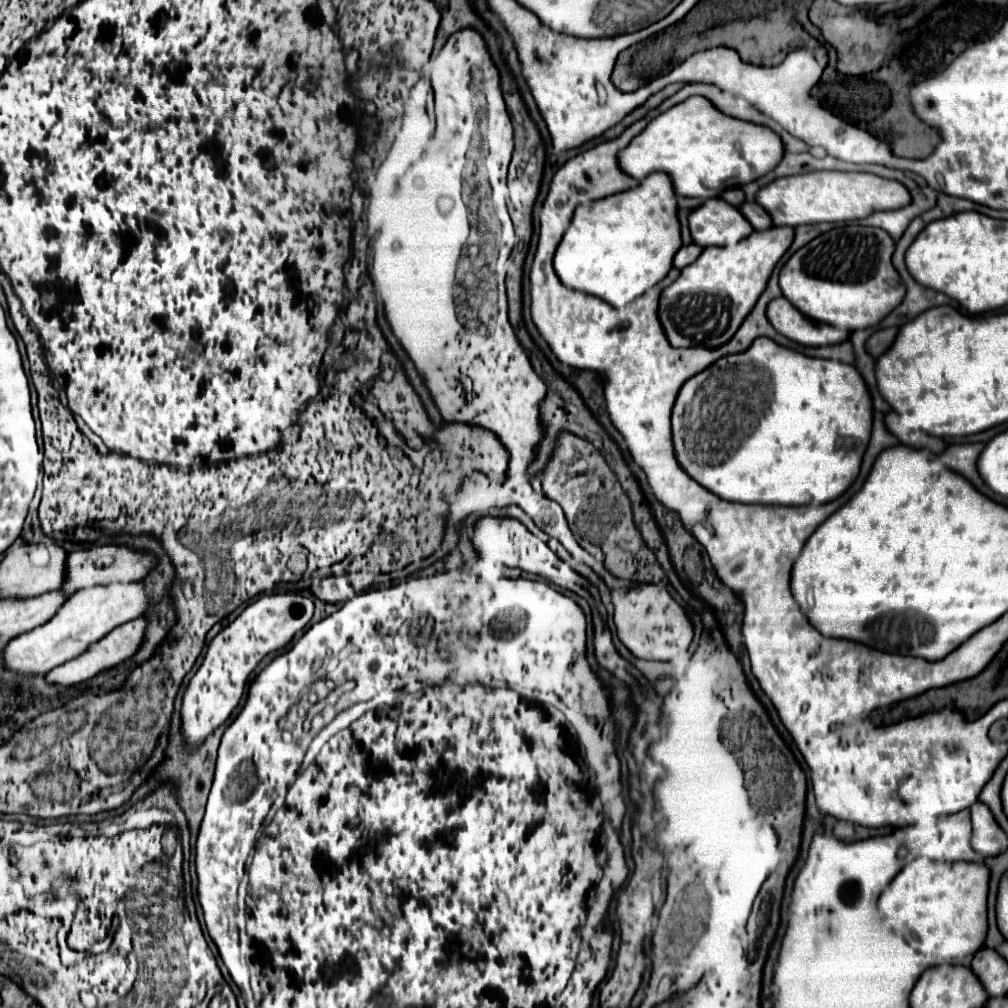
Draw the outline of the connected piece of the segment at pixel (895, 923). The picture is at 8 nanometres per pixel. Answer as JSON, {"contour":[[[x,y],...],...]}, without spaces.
{"contour":[[[910,860],[900,874],[880,894],[878,908],[890,920],[892,930],[900,934],[918,952],[932,954],[940,960],[960,960],[968,954],[976,954],[984,946],[986,938],[986,898],[988,898],[990,870],[976,862],[932,862]]]}

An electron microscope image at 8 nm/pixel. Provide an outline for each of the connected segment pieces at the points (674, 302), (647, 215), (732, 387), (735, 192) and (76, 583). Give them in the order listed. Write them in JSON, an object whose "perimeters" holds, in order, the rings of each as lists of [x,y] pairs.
{"perimeters":[[[[772,226],[762,232],[752,232],[748,238],[744,238],[742,242],[732,244],[732,246],[704,248],[700,258],[696,262],[692,262],[690,266],[686,266],[680,272],[680,276],[660,296],[658,318],[660,318],[660,324],[664,328],[668,342],[674,348],[718,348],[718,346],[726,344],[736,334],[736,330],[740,328],[744,318],[754,308],[760,294],[764,292],[766,282],[768,282],[776,262],[784,256],[788,246],[792,244],[792,238],[794,238],[792,228]]],[[[658,172],[632,190],[580,204],[554,254],[554,270],[564,286],[624,308],[668,274],[680,246],[676,194],[668,174]]],[[[756,338],[748,352],[728,354],[716,360],[706,370],[698,372],[696,376],[688,378],[674,402],[672,408],[672,440],[674,440],[674,452],[678,464],[684,468],[684,472],[704,486],[708,492],[720,496],[728,502],[740,502],[740,504],[774,504],[774,506],[804,506],[804,504],[826,504],[834,498],[838,498],[858,476],[862,454],[868,446],[872,430],[872,400],[866,392],[864,380],[856,372],[854,366],[838,362],[838,360],[822,360],[822,358],[810,358],[800,352],[794,352],[790,348],[784,348],[776,344],[770,338]]],[[[732,188],[732,190],[726,190],[724,194],[720,194],[720,198],[732,206],[740,206],[744,202],[744,192],[740,188]]],[[[100,546],[100,548],[72,552],[66,556],[66,570],[64,570],[64,582],[60,592],[64,592],[66,596],[72,596],[80,588],[106,586],[112,582],[136,582],[136,580],[142,580],[154,566],[156,566],[154,556],[138,554],[124,546]]]]}

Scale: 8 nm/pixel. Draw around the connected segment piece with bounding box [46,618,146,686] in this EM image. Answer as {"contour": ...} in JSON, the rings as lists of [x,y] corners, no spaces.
{"contour":[[[136,618],[136,620],[130,620],[130,622],[114,628],[102,640],[94,642],[92,646],[88,646],[88,650],[84,654],[72,658],[68,664],[62,664],[62,666],[50,670],[46,674],[46,682],[48,684],[60,684],[60,686],[74,686],[74,684],[80,684],[80,682],[92,678],[92,676],[96,676],[102,670],[108,670],[108,668],[124,662],[126,658],[130,658],[138,650],[140,642],[142,642],[142,636],[144,636],[144,628],[146,628],[146,620],[144,618]]]}

